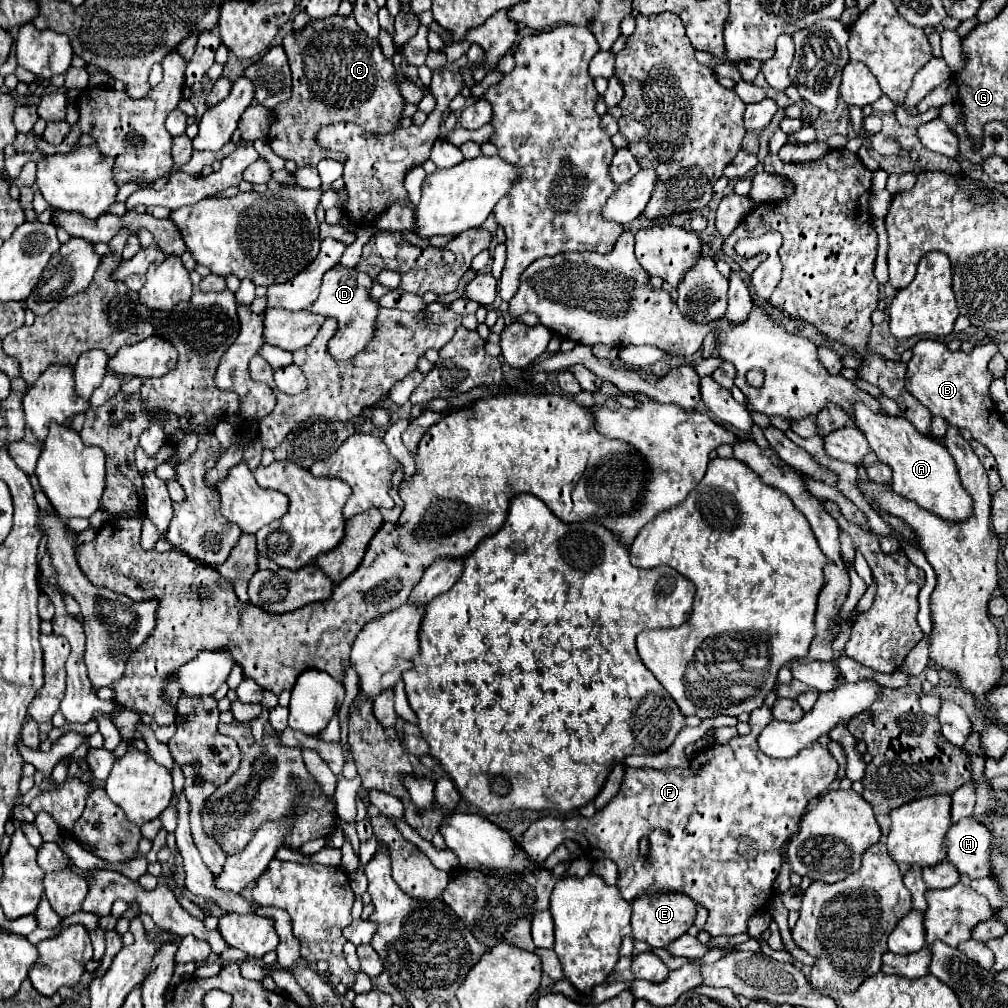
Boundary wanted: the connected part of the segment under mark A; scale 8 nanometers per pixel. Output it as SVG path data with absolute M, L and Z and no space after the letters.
M860 403L852 407L852 417L854 425L868 439L870 449L878 455L878 461L890 465L890 469L894 471L892 489L898 495L916 501L922 509L928 509L934 515L954 523L964 521L972 513L972 499L962 489L952 455L948 453L948 449L944 449L944 445L940 445L940 441L922 435L904 417L894 417L888 413L872 413L870 409L866 409L866 405Z

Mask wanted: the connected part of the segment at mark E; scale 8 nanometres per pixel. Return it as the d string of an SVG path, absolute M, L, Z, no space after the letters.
M652 893L652 897L636 897L632 901L632 937L646 941L650 947L666 947L680 935L684 935L696 917L696 903L682 893Z

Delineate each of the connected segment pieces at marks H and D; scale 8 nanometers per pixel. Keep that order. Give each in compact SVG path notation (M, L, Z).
M966 817L950 827L944 839L948 861L970 879L990 875L990 831L974 817Z
M336 265L328 273L324 273L320 295L310 305L310 311L338 321L336 335L328 341L328 355L336 361L348 361L348 359L356 357L372 339L372 333L376 327L376 313L378 313L380 305L378 305L378 301L370 299L370 295L368 295L370 287L372 287L372 279L366 273L344 267L344 265Z

